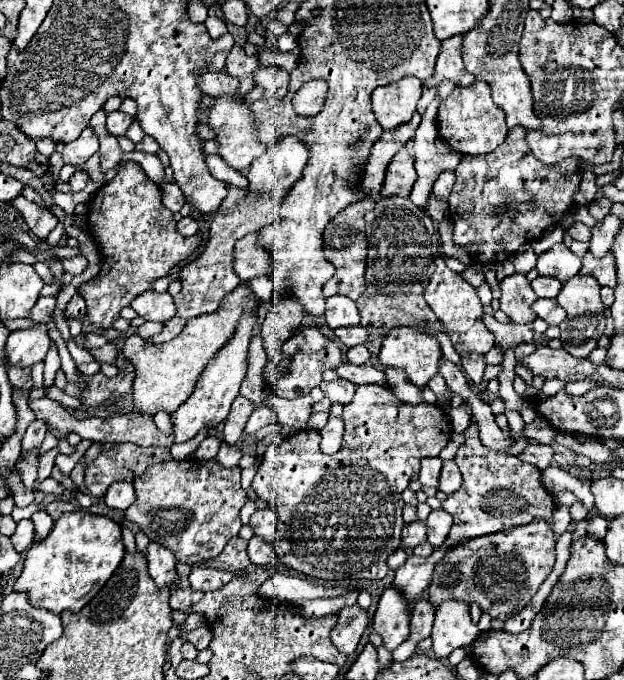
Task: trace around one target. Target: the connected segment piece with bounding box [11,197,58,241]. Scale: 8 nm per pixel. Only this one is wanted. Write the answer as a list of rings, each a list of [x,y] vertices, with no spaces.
[[[15,197],[15,199],[11,201],[11,207],[17,209],[17,211],[23,215],[25,223],[29,225],[29,231],[31,231],[35,237],[43,239],[43,241],[47,239],[47,235],[49,235],[58,224],[57,217],[53,215],[49,209],[39,207],[37,203],[27,201],[25,197]]]

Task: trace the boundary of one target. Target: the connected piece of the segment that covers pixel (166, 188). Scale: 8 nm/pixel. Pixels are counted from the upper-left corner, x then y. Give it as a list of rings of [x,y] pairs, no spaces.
[[[165,183],[161,189],[163,189],[165,207],[171,211],[181,211],[185,197],[183,197],[183,191],[179,191],[179,185],[177,183]]]

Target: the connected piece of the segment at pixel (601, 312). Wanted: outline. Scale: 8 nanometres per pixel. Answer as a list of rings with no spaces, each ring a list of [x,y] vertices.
[[[575,275],[567,283],[563,283],[557,295],[557,303],[567,313],[567,319],[559,325],[561,343],[563,343],[563,349],[573,357],[579,357],[579,359],[589,357],[589,353],[597,347],[597,341],[605,331],[605,307],[601,303],[599,291],[601,291],[601,285],[597,283],[597,279],[593,279],[591,275]]]

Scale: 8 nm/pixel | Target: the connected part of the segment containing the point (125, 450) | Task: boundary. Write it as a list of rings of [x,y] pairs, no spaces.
[[[119,443],[113,449],[99,453],[85,469],[85,487],[91,495],[101,497],[115,481],[133,481],[153,463],[173,459],[167,447],[139,447]]]

